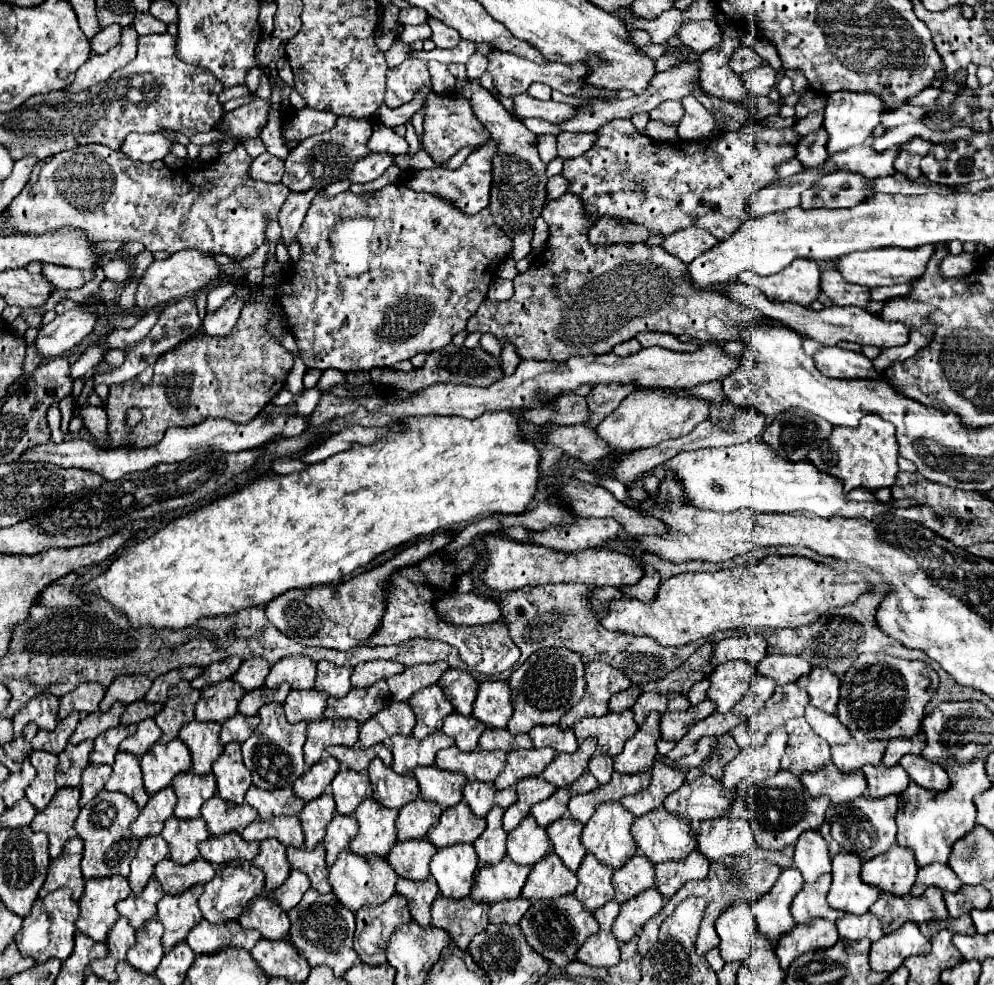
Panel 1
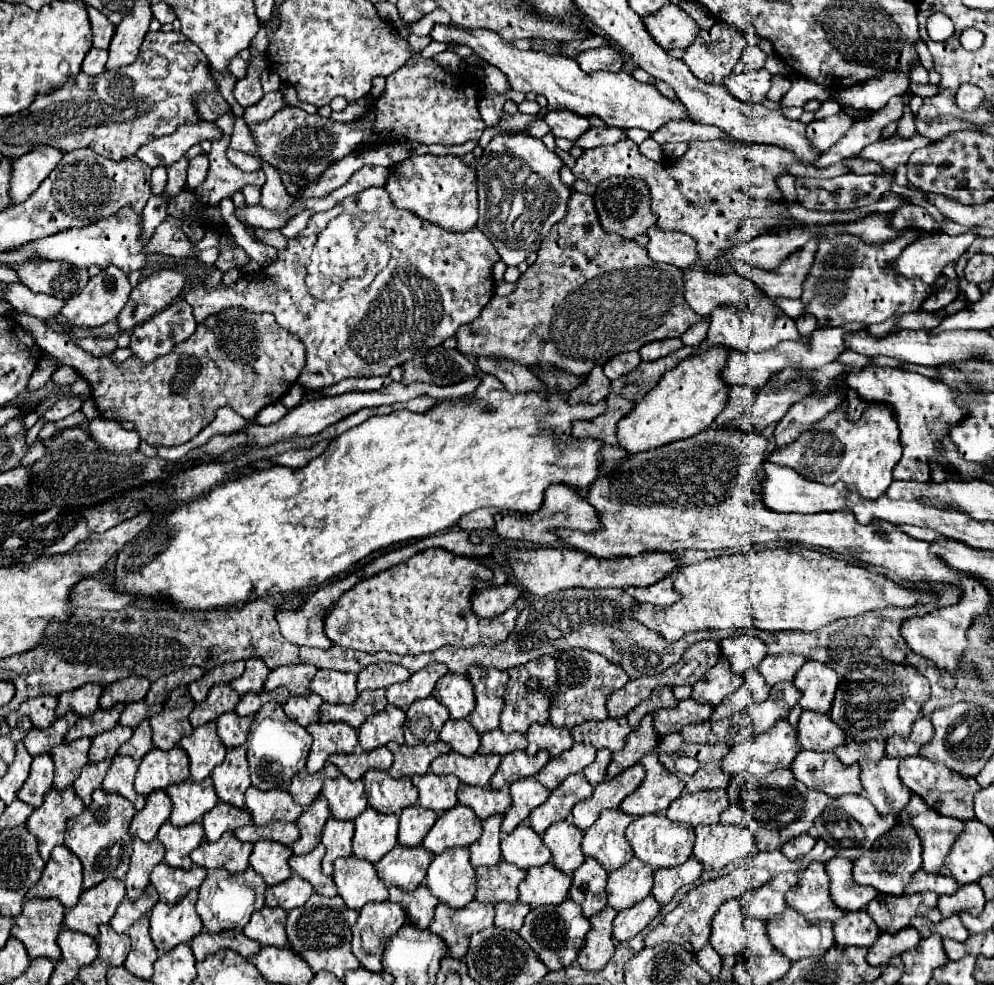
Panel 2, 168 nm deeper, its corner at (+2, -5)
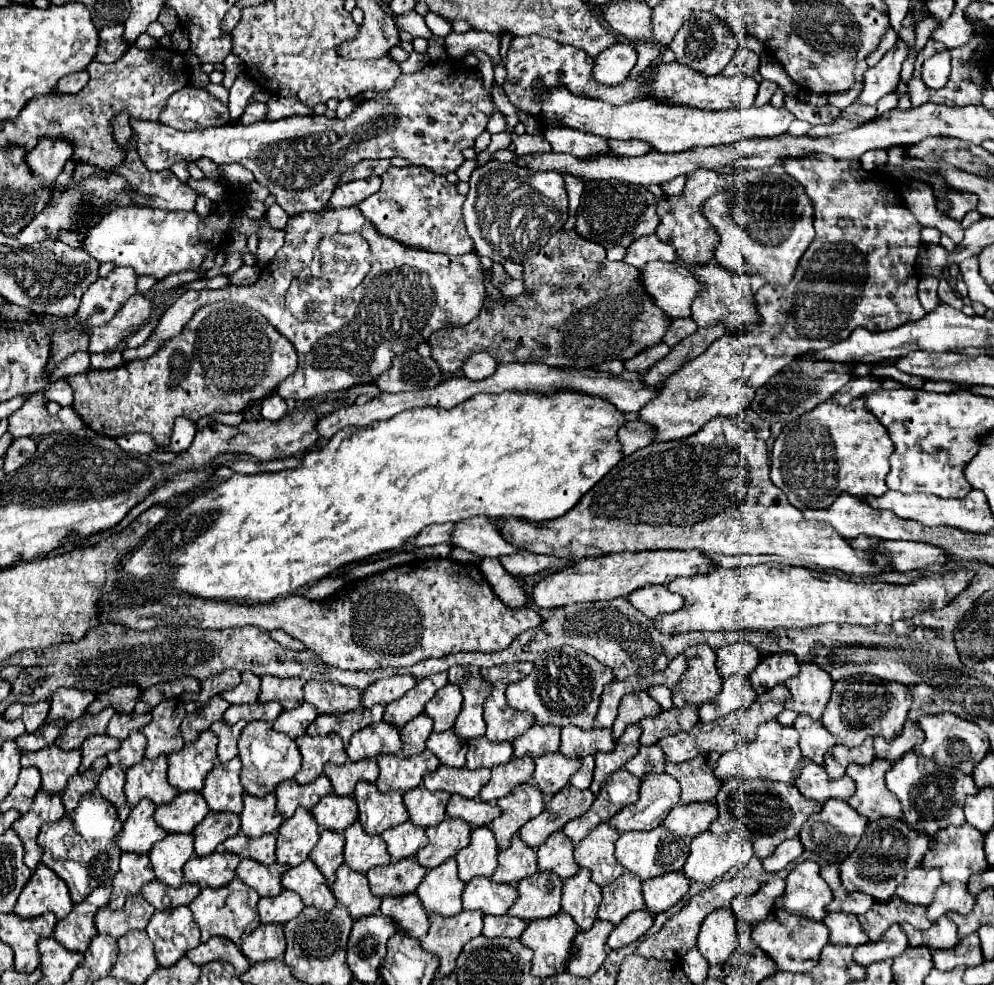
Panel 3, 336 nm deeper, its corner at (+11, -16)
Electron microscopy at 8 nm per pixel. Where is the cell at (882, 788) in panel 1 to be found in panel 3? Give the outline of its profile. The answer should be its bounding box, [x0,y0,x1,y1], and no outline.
[847,758,903,820]

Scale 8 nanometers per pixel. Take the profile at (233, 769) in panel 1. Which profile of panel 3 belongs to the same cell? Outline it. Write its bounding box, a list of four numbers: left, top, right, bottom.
[201,758,243,814]

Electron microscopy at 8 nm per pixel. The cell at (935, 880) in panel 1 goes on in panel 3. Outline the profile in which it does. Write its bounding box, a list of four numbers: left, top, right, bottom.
[897,868,941,906]

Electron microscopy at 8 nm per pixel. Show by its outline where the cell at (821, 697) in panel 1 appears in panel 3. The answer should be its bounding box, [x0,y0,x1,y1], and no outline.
[785,662,831,720]

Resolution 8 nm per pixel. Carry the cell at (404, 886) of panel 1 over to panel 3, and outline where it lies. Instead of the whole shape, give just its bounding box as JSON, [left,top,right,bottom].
[381,894,429,940]

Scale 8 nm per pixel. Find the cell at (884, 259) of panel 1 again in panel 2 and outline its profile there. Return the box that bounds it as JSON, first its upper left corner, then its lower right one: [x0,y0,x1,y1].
[890,231,976,285]

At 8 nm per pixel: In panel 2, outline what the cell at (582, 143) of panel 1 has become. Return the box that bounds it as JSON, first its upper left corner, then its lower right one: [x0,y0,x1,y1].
[574,127,626,149]

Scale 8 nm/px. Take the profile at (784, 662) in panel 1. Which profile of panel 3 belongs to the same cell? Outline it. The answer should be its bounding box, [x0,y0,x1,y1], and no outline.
[751,652,799,694]

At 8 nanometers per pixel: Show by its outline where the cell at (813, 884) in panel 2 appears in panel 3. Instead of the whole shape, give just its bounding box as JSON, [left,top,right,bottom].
[781,860,833,920]

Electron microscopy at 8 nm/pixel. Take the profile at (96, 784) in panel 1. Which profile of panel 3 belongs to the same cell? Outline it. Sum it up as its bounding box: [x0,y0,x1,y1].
[63,756,109,812]

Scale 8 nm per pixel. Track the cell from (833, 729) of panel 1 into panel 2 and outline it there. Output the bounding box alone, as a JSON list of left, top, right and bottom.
[798,711,846,751]

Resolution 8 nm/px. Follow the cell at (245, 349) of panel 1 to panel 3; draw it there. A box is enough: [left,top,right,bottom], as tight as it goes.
[65,302,297,448]

